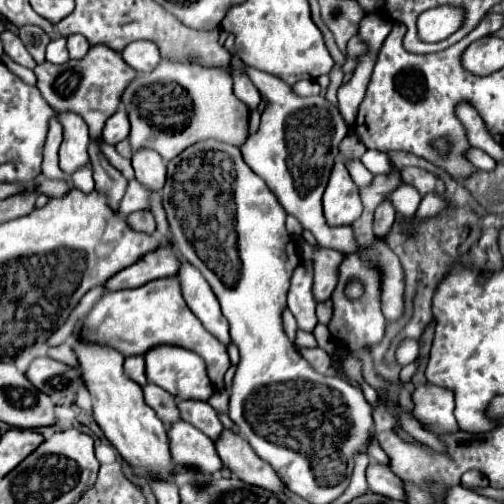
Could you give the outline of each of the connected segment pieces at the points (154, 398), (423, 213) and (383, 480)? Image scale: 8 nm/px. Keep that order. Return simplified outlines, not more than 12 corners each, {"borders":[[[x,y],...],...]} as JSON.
{"borders":[[[145,384],[145,402],[165,426],[179,418],[177,398]],[[427,194],[417,218],[437,216],[445,208],[443,196]],[[369,464],[371,492],[403,500],[401,478],[389,464]]]}

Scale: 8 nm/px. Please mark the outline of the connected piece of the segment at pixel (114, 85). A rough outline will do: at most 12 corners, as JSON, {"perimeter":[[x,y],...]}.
{"perimeter":[[107,46],[61,66],[37,64],[55,110],[79,114],[101,140],[137,76]]}

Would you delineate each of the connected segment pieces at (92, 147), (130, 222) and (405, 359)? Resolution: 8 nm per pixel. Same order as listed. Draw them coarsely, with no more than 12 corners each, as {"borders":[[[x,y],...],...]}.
{"borders":[[[89,142],[95,190],[119,210],[127,180],[103,158],[99,144]],[[149,210],[133,212],[125,218],[135,232],[153,234],[155,220]],[[401,340],[395,350],[397,366],[413,362],[419,354],[417,340]]]}

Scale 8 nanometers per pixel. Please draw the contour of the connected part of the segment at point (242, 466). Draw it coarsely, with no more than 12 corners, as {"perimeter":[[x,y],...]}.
{"perimeter":[[223,428],[215,450],[239,480],[275,492],[283,482],[237,432]]}

